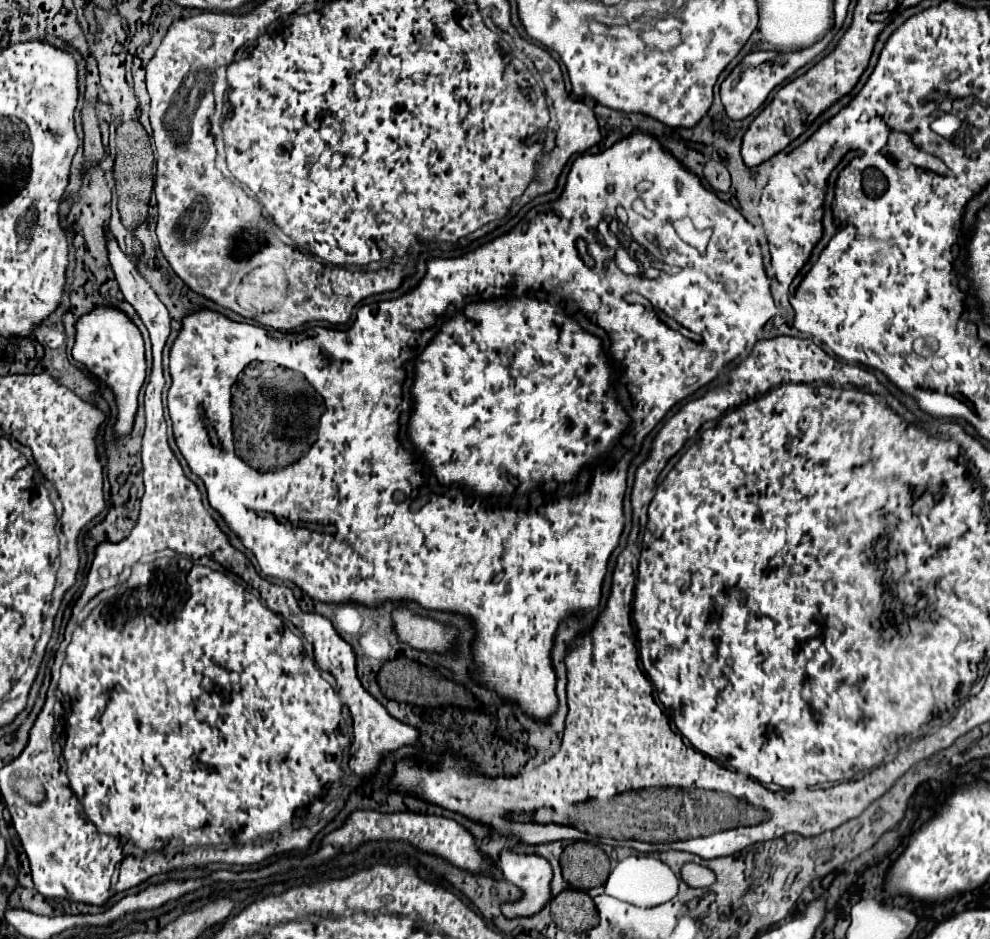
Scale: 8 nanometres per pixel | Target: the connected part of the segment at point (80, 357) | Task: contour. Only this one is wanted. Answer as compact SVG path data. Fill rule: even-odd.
M96 304L90 312L78 316L74 334L72 356L76 362L84 364L92 376L96 376L102 384L106 384L116 400L118 416L114 424L114 438L122 440L130 436L138 412L138 394L147 377L144 338L138 326L122 312L118 306Z

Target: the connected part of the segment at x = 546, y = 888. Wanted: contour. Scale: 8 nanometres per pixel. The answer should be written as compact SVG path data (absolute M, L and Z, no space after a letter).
M502 850L500 852L500 858L498 858L498 864L506 876L508 882L516 884L522 888L524 896L520 902L514 902L514 904L502 904L502 912L510 918L514 916L530 916L534 912L538 912L548 900L550 900L550 878L552 878L552 868L550 868L550 862L544 860L540 854L518 854L514 850Z

